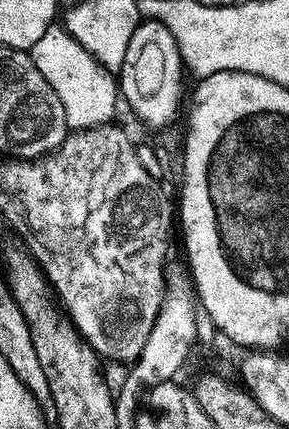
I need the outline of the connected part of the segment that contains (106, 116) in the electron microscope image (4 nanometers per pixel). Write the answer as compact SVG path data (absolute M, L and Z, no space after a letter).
M52 27L33 43L29 51L37 71L53 87L61 107L65 107L65 119L72 130L91 129L95 125L109 125L116 120L117 113L107 105L107 89L91 89L91 60L93 55L67 34L66 28Z

